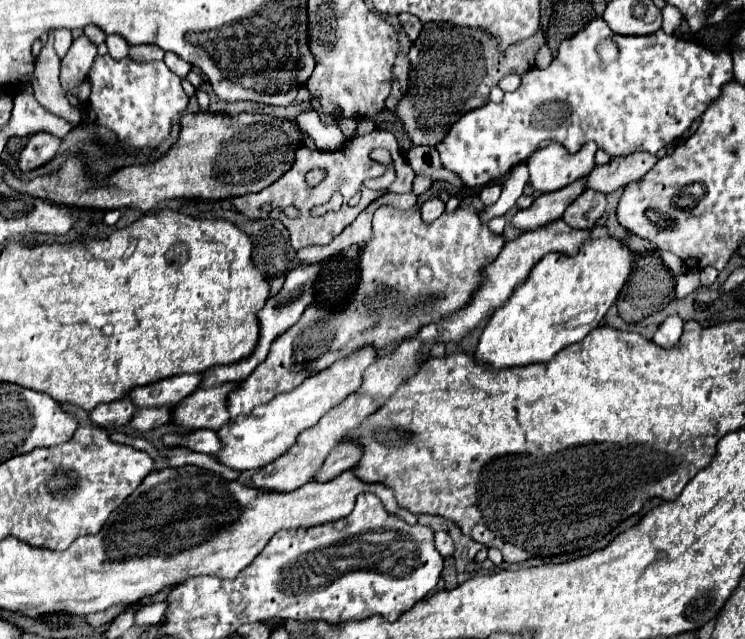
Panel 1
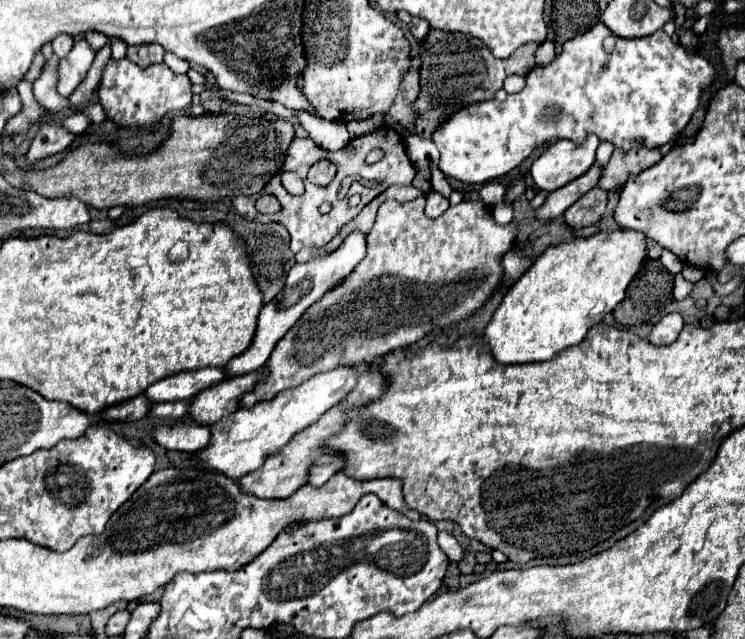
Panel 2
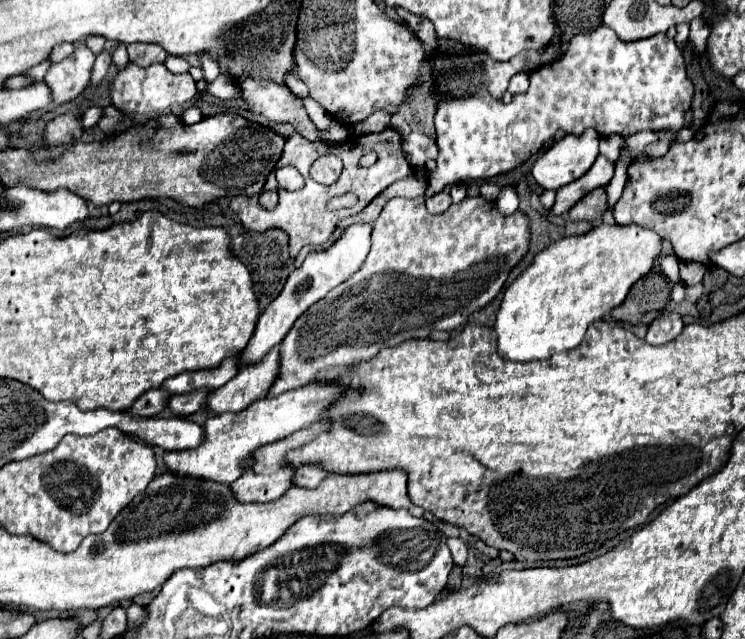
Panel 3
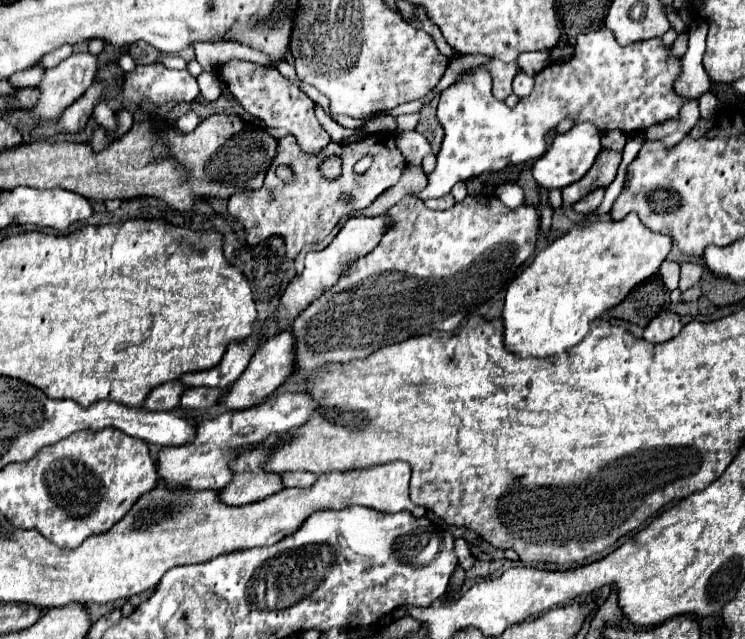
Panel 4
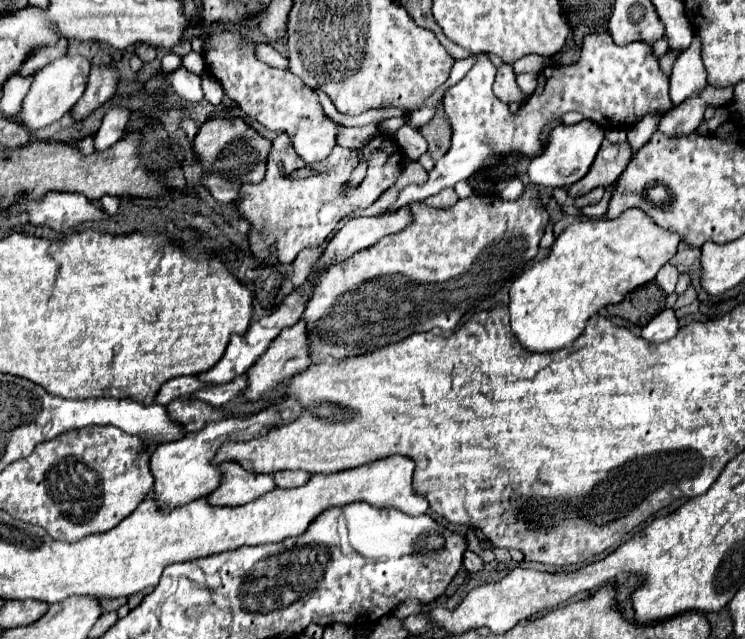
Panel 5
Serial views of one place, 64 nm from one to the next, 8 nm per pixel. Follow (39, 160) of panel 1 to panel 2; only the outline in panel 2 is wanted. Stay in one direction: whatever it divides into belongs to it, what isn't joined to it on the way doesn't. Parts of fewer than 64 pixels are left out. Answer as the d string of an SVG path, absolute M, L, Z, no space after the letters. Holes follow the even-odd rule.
M56 122L54 124L44 124L34 136L32 146L26 154L26 160L28 160L28 164L32 164L32 162L36 162L44 156L64 152L74 140L76 140L76 134L66 130L64 126L60 126Z

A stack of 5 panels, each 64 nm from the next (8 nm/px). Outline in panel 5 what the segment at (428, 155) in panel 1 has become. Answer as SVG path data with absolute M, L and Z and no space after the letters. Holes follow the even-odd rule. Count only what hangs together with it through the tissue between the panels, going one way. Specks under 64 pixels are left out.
M402 126L396 132L396 142L398 142L400 152L412 158L414 162L428 150L428 142L422 138L422 134L416 128L410 128L410 126Z

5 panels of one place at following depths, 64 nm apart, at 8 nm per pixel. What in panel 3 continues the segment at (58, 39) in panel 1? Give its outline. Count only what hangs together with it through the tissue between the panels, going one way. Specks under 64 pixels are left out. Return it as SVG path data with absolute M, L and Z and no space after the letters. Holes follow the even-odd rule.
M58 44L58 46L54 46L54 50L52 50L52 54L50 54L50 62L56 64L56 62L60 62L62 58L70 56L72 52L74 52L74 46L72 46L72 44Z

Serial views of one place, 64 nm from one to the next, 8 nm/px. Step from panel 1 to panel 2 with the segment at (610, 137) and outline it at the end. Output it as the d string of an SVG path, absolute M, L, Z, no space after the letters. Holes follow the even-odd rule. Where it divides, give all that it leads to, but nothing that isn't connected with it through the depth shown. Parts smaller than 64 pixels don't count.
M598 22L586 34L578 34L576 38L568 40L562 54L558 54L552 64L544 68L536 66L526 76L524 90L508 96L506 102L478 102L450 114L432 136L440 150L438 168L442 174L468 184L484 184L508 174L520 166L536 146L556 138L568 138L580 144L592 132L600 140L612 142L616 148L632 148L640 138L646 146L656 148L672 140L674 134L682 132L700 104L702 90L708 88L716 78L714 66L700 54L688 54L664 30L658 30L646 38L630 40L616 36L614 48L608 52L604 48L604 40L610 36L614 34L602 22Z

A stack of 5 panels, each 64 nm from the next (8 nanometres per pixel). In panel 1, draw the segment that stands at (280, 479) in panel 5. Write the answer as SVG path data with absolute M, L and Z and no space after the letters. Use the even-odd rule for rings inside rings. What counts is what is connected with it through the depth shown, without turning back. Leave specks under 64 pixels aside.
M340 442L330 454L328 460L324 460L324 464L320 466L320 472L316 472L314 480L316 482L328 482L332 478L336 478L338 474L346 472L352 468L352 464L356 464L362 456L362 450L356 444L350 442Z

